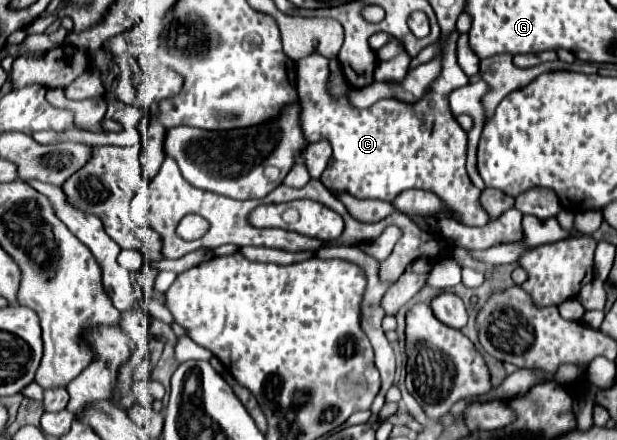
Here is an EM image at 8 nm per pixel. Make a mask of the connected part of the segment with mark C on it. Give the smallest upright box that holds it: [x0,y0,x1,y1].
[297,30,487,226]

